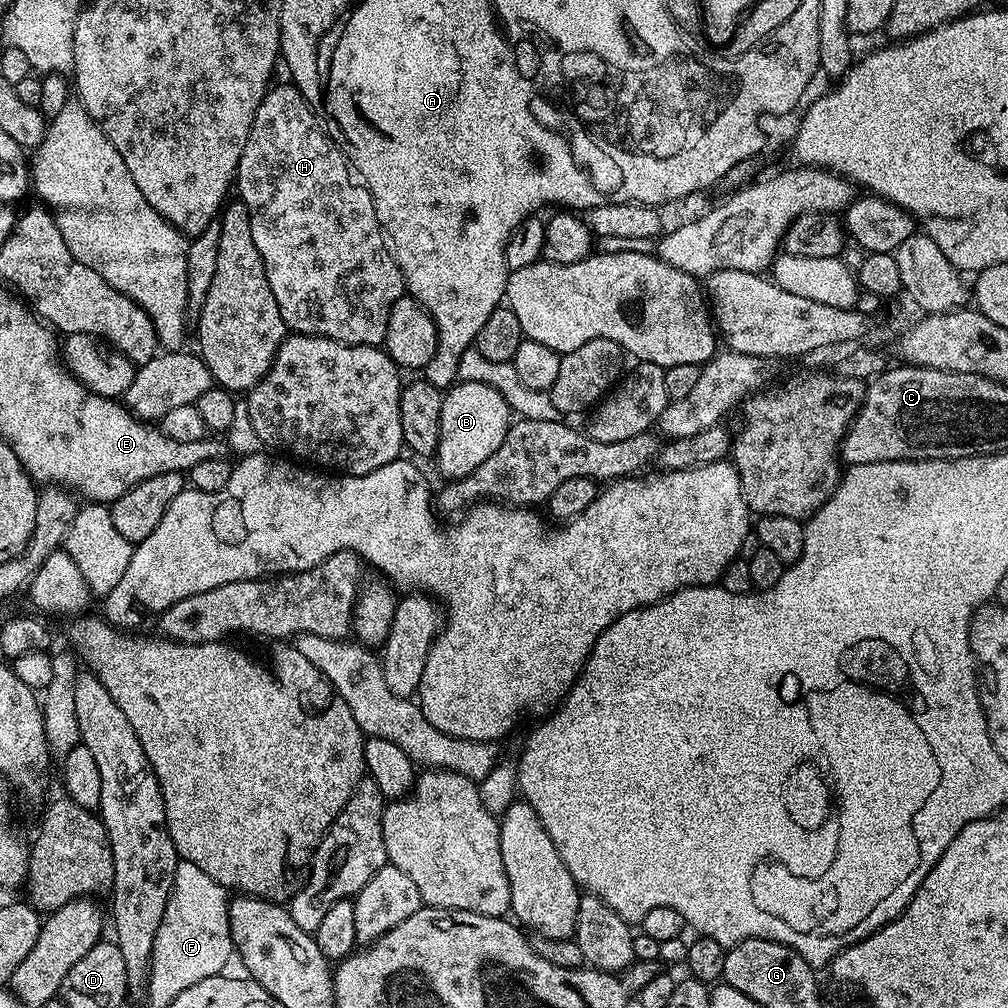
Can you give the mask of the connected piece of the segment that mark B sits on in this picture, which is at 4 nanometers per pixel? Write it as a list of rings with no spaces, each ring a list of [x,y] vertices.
[[[457,382],[447,389],[442,402],[440,441],[434,457],[444,478],[461,480],[466,474],[478,470],[478,466],[502,446],[513,416],[506,398],[494,386],[482,382]]]

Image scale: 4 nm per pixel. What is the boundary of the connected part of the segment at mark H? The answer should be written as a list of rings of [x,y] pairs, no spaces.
[[[291,83],[278,84],[269,87],[254,114],[254,126],[250,130],[246,150],[242,150],[242,158],[238,162],[234,181],[235,191],[240,191],[239,203],[244,204],[250,214],[250,234],[254,234],[254,246],[258,246],[258,254],[262,254],[266,282],[270,282],[270,290],[274,290],[274,302],[278,302],[278,310],[282,314],[285,325],[293,333],[302,336],[325,336],[343,344],[383,345],[386,328],[390,322],[390,310],[394,302],[398,302],[398,298],[405,295],[406,285],[400,264],[390,251],[386,233],[380,226],[380,219],[376,213],[376,200],[369,194],[367,187],[354,175],[348,160],[340,150],[340,145],[329,137],[316,109]]]

